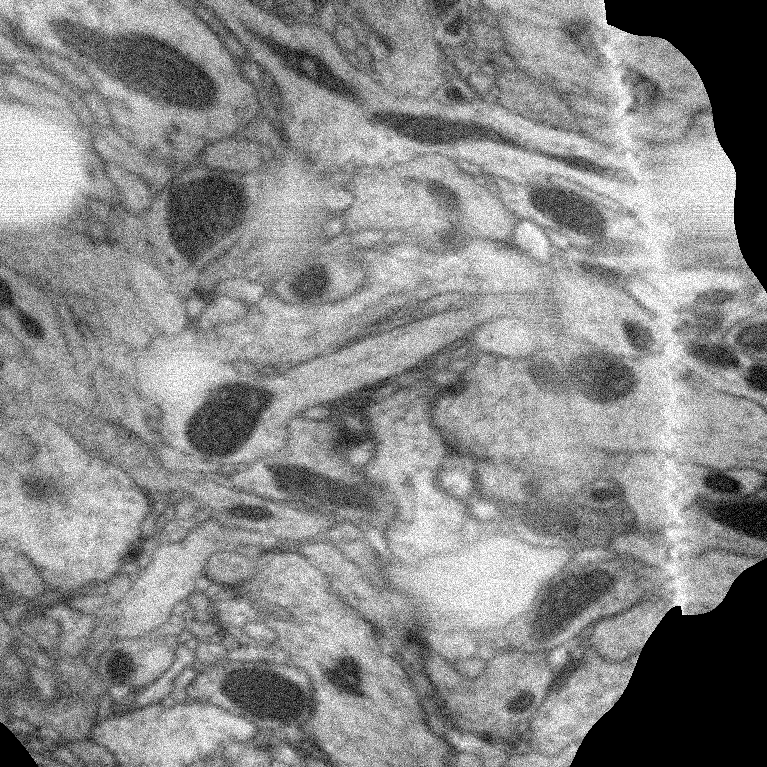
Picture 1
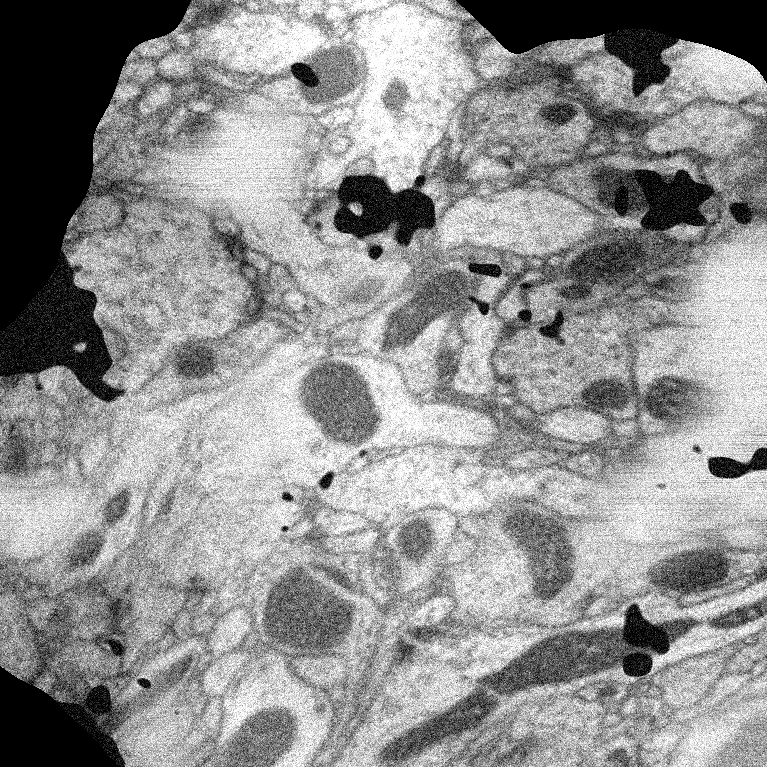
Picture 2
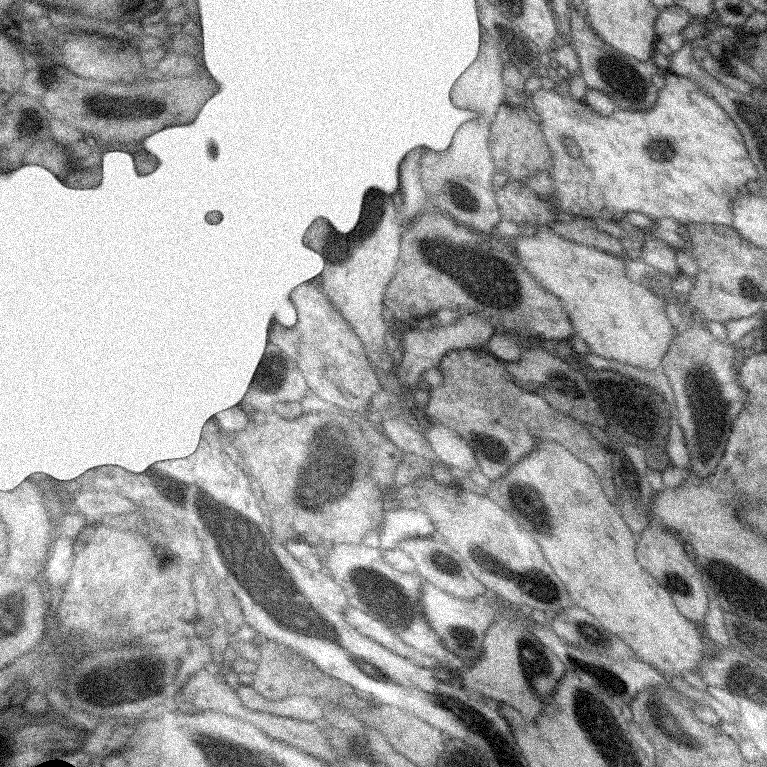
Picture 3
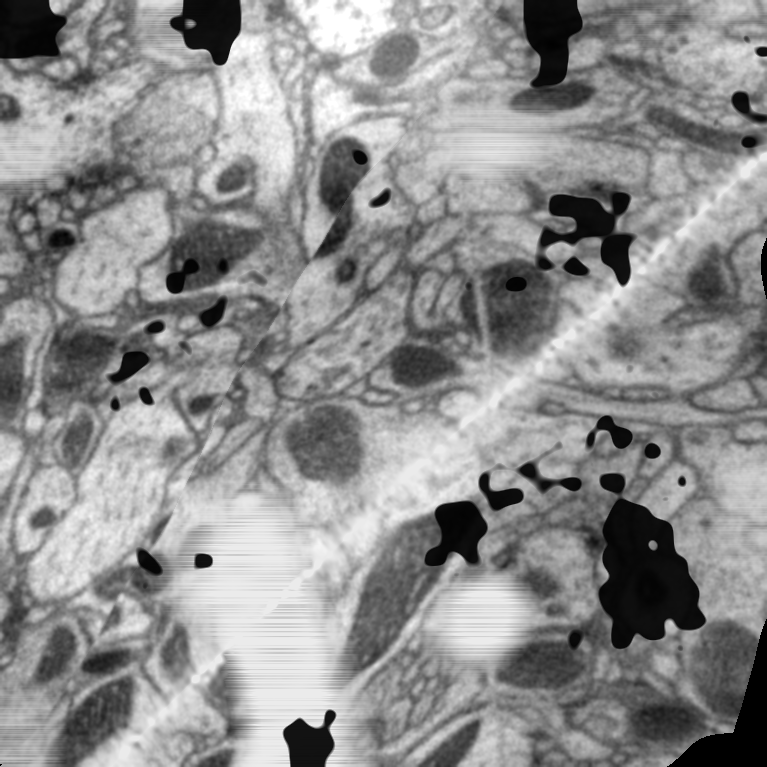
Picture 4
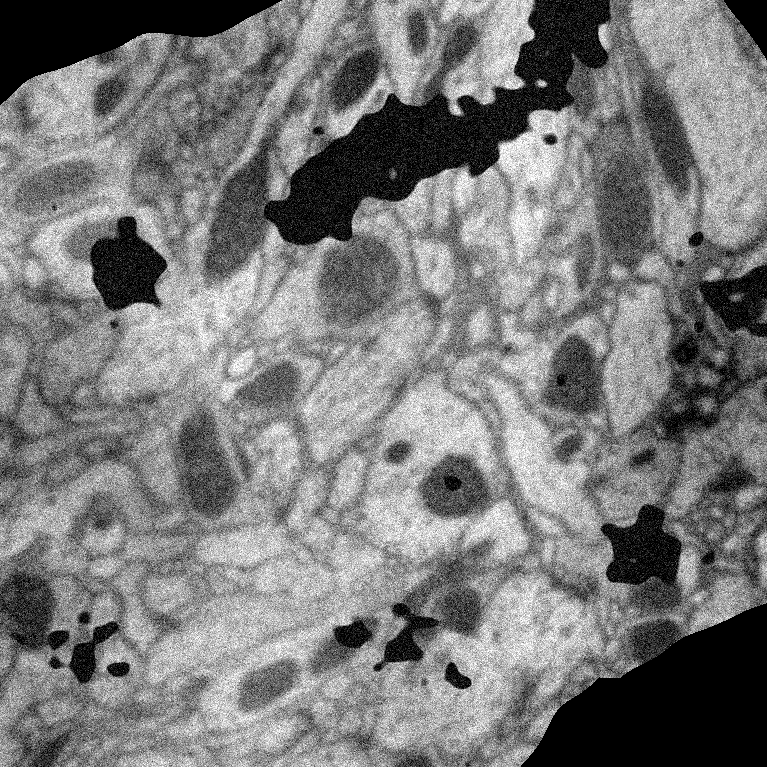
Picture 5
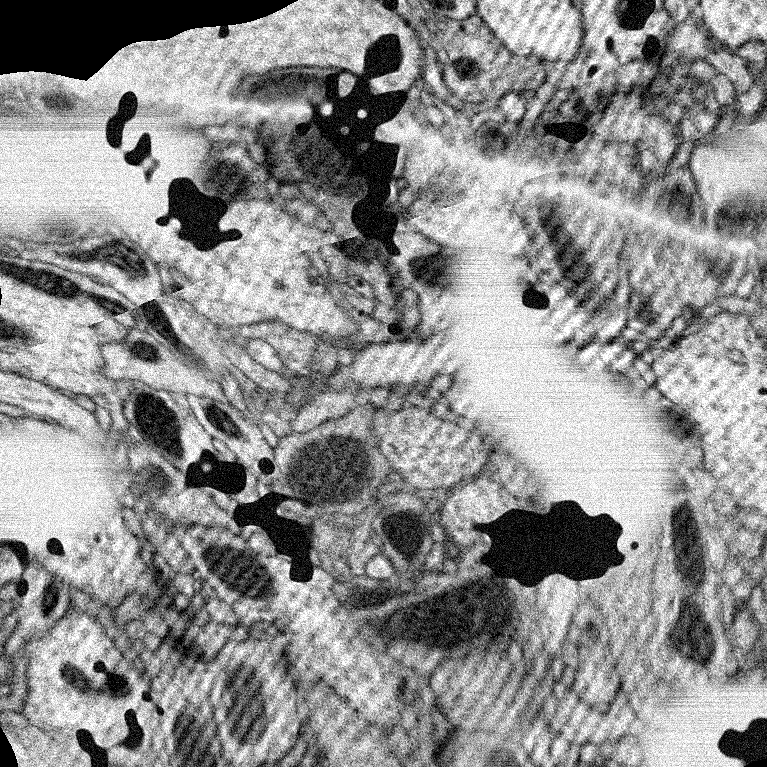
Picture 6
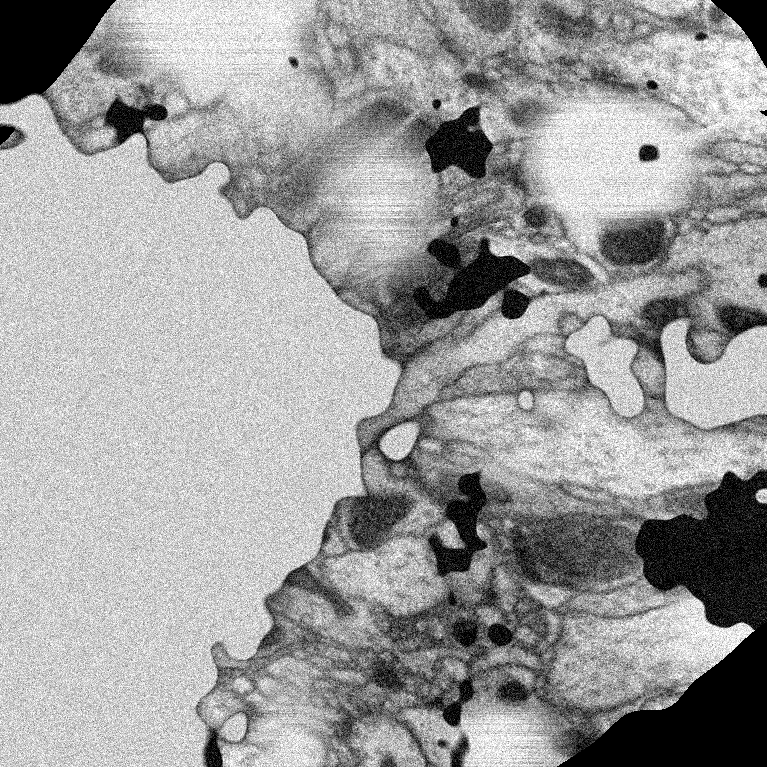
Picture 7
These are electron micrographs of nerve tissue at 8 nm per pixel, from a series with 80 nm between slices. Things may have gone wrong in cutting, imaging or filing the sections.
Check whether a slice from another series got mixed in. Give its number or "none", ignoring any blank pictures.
none

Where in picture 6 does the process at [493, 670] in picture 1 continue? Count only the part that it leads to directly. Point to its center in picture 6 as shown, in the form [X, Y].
[477, 70]

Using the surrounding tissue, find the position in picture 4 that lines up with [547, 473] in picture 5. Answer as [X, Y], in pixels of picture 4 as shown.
[265, 150]

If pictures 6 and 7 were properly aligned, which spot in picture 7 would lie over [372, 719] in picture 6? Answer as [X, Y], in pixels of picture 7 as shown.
[367, 32]

